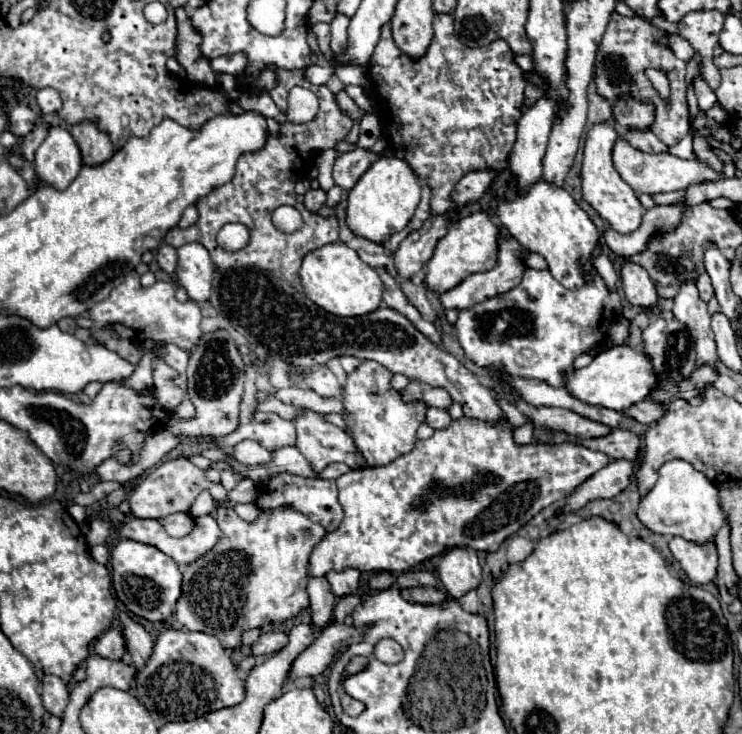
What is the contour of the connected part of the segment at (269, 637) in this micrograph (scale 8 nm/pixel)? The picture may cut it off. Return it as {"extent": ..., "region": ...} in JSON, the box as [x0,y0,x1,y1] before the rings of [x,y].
{"extent":[250,631,288,655],"region":[[[264,631],[260,633],[260,637],[256,639],[256,643],[252,643],[250,653],[252,655],[272,655],[276,651],[280,651],[284,645],[288,643],[284,633],[274,633],[274,631]]]}

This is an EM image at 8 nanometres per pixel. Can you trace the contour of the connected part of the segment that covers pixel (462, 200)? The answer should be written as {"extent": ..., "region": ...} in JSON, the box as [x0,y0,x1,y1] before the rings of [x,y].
{"extent":[454,171,494,209],"region":[[[472,171],[466,177],[462,177],[454,191],[454,201],[458,203],[456,209],[462,209],[464,205],[478,201],[486,193],[492,179],[494,179],[494,171]]]}

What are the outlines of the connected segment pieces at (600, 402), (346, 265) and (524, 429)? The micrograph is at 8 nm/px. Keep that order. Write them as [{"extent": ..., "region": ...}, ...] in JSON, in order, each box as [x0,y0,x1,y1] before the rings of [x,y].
[{"extent":[564,345,656,411],"region":[[[624,345],[600,351],[588,367],[572,369],[570,373],[564,373],[564,387],[570,389],[570,393],[578,397],[578,401],[614,411],[624,411],[630,405],[646,399],[650,389],[654,387],[654,381],[656,377],[652,373],[650,359],[640,351]]]},{"extent":[300,241,382,317],"region":[[[336,241],[310,251],[300,267],[300,283],[310,301],[338,317],[360,317],[382,303],[382,281],[374,267],[366,265],[354,249]]]},{"extent":[514,421,534,445],"region":[[[528,421],[526,425],[522,425],[522,427],[518,427],[516,431],[514,431],[514,443],[516,445],[528,445],[530,441],[532,441],[532,433],[534,433],[534,429],[532,429],[534,425]]]}]

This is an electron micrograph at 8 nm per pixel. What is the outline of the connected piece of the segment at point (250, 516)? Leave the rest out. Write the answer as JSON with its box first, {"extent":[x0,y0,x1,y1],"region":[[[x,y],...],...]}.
{"extent":[234,505,258,521],"region":[[[236,505],[234,509],[238,513],[238,517],[242,517],[244,521],[256,521],[258,519],[258,507],[256,505]]]}

